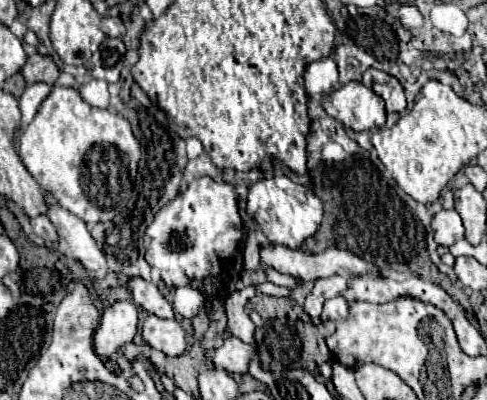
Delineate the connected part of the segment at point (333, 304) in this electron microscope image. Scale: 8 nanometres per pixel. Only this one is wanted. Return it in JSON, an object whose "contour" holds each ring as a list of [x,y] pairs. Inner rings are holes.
{"contour":[[[342,296],[326,300],[320,318],[322,320],[346,320],[348,318],[348,302]]]}

